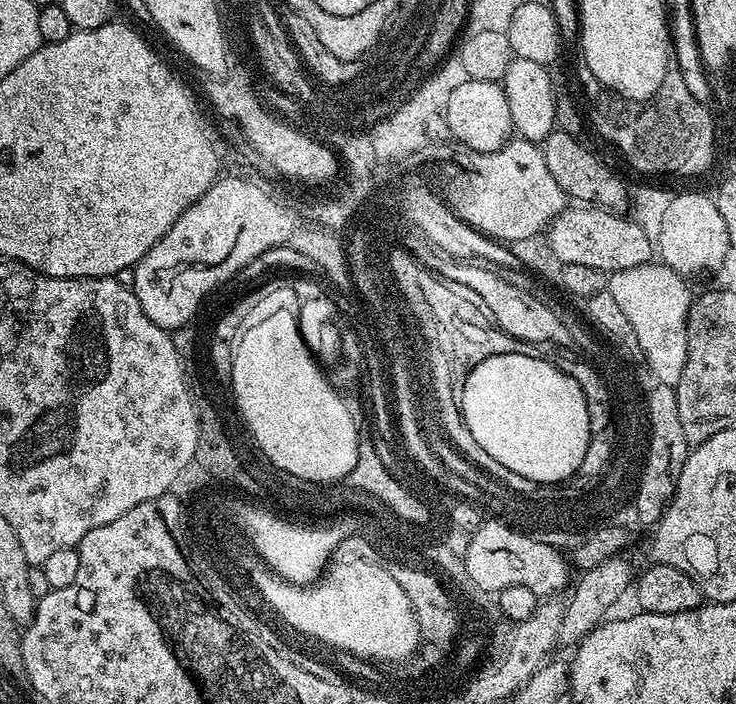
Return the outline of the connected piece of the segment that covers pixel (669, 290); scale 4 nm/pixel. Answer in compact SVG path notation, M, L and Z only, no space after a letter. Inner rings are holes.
M649 262L609 275L607 292L622 306L622 314L632 327L631 335L638 348L644 352L649 368L656 376L657 384L675 386L688 358L688 311L692 306L694 292L688 289L689 281L663 262Z

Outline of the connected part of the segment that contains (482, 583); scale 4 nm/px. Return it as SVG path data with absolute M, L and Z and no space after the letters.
M492 519L471 533L470 546L465 556L466 570L482 590L498 594L506 586L526 586L534 590L538 598L552 598L555 592L569 587L570 564L561 549L546 542L538 542L524 532L516 531L511 525L501 523L499 519Z

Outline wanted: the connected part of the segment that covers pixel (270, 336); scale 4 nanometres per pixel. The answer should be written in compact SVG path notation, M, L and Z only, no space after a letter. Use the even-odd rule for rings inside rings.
M284 312L266 320L262 330L238 341L233 360L232 390L244 403L245 418L251 418L255 436L260 436L260 444L267 446L277 466L284 467L286 474L294 474L296 478L331 485L354 470L354 462L358 462L360 428L354 412L342 409L342 399L336 396L335 386L319 367L324 369L303 341L299 324L292 324L292 316Z

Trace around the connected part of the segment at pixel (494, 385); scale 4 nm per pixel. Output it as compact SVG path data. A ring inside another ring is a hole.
M499 352L497 356L486 358L486 362L474 366L466 378L464 387L458 396L460 397L458 407L464 415L464 423L470 430L470 434L474 434L474 442L478 442L478 446L482 446L482 450L486 450L486 454L490 454L490 458L498 458L498 462L502 462L502 466L505 467L508 474L524 482L533 480L539 484L558 484L576 475L580 463L586 457L588 441L591 438L590 422L582 386L578 386L578 382L574 382L574 378L568 375L563 367L555 368L550 361L540 359L539 355L528 356L524 352Z

